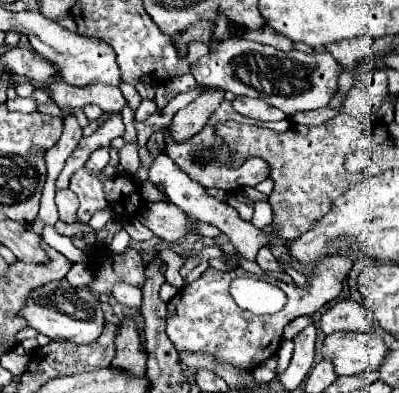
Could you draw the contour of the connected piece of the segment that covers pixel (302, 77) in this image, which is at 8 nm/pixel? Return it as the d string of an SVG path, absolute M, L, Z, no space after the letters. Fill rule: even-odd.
M231 36L219 44L217 52L209 52L205 58L201 58L191 68L191 74L203 86L219 86L237 96L261 98L271 106L281 108L287 116L293 116L295 112L325 108L337 92L337 78L341 70L343 66L331 54L327 54L327 50L281 52L271 46L237 40Z

